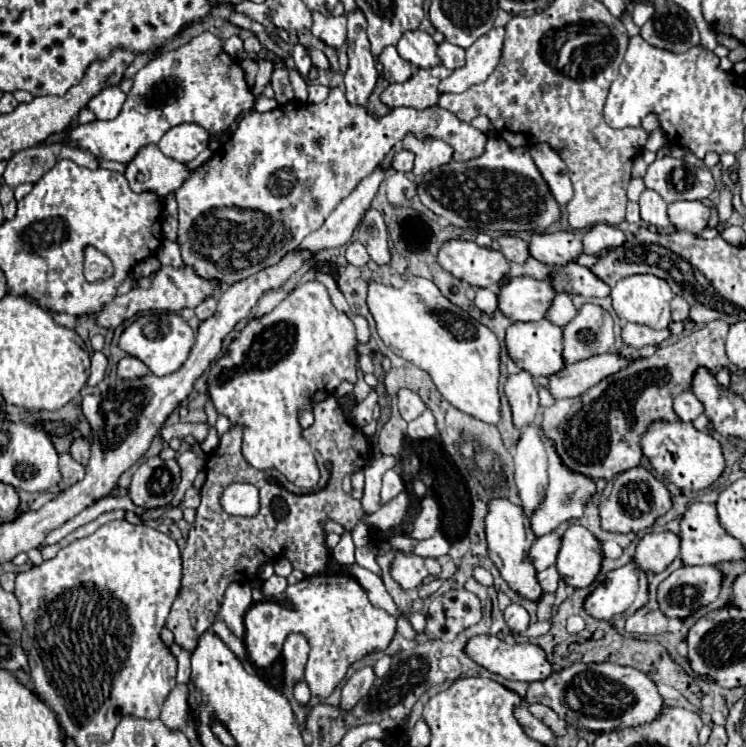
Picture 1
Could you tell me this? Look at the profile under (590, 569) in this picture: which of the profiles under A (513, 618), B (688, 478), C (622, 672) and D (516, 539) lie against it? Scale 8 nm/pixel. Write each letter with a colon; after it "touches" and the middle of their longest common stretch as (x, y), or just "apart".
A: apart
B: apart
C: apart
D: apart

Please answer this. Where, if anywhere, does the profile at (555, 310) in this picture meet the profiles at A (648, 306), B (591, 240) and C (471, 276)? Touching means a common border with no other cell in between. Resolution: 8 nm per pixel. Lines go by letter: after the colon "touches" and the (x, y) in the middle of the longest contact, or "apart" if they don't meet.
A: apart
B: apart
C: apart

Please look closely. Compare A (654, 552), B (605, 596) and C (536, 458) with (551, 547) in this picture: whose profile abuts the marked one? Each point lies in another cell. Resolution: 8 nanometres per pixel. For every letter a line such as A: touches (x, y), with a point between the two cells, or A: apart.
A: apart
B: apart
C: apart

